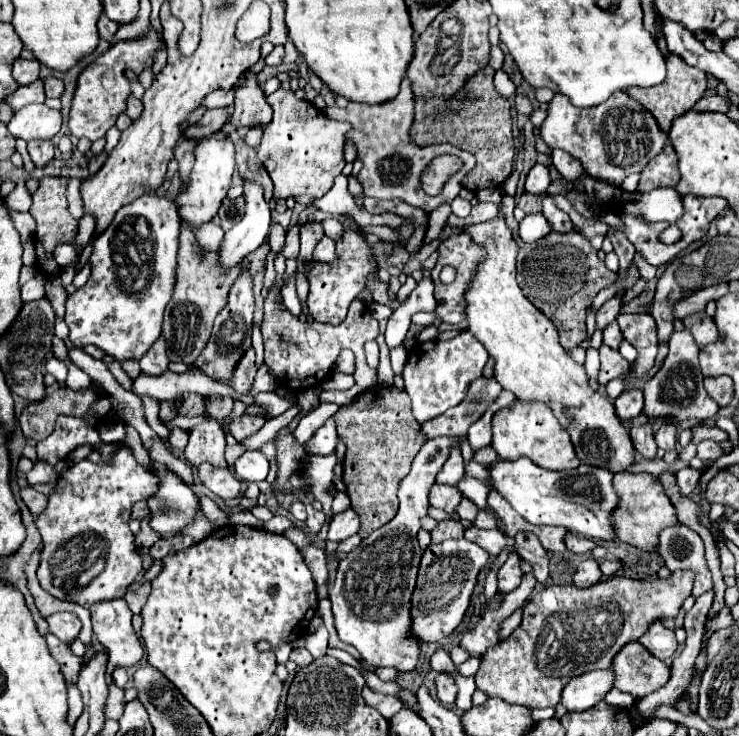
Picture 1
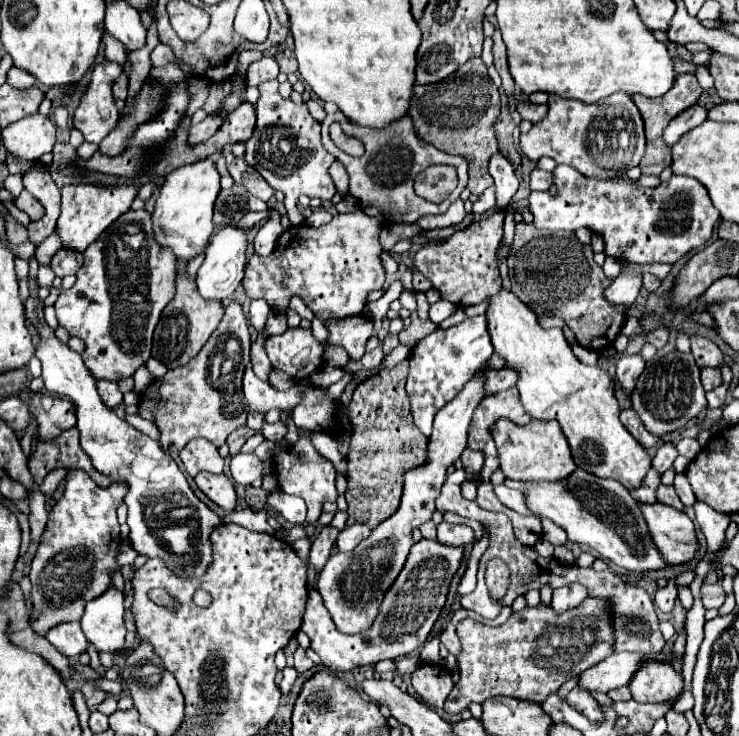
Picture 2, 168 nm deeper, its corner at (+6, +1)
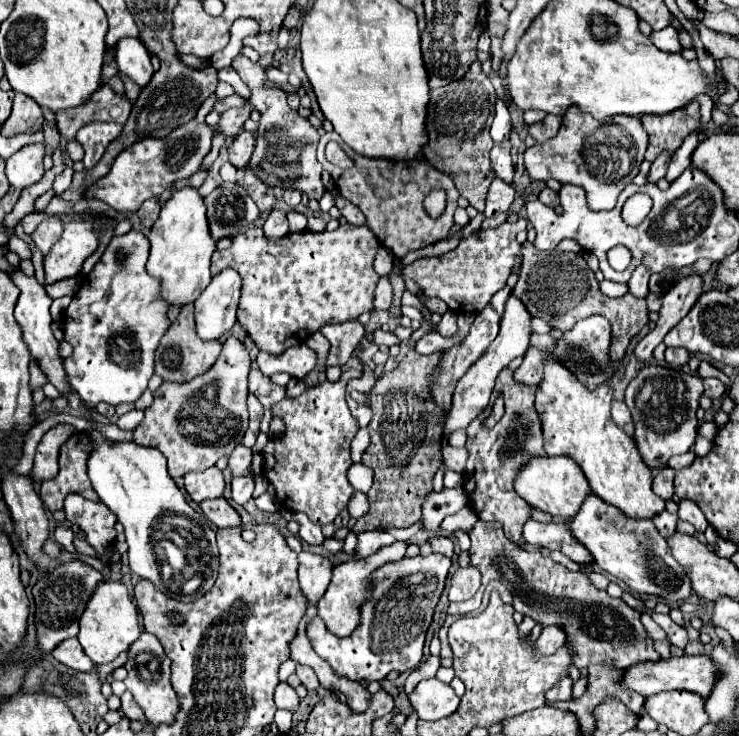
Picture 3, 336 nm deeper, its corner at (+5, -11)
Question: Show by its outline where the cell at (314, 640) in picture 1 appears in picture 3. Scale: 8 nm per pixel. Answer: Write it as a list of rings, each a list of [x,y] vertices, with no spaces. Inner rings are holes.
[[[443,554],[403,558],[383,564],[371,574],[369,596],[361,606],[361,622],[347,638],[339,638],[327,630],[323,620],[313,620],[307,636],[319,656],[323,656],[335,672],[355,682],[383,680],[391,670],[407,672],[417,668],[423,658],[423,642],[433,610],[441,598],[451,558]]]

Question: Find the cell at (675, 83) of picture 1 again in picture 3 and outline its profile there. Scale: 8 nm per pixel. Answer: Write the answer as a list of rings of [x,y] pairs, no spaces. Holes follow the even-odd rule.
[[[691,102],[687,108],[671,112],[667,116],[643,116],[641,122],[649,134],[645,160],[653,162],[663,150],[675,152],[691,132],[701,128],[699,102]]]

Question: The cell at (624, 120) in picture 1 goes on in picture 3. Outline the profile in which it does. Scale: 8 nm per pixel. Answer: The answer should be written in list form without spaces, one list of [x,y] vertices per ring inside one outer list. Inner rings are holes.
[[[569,108],[563,118],[563,128],[559,130],[559,136],[543,144],[535,144],[525,152],[525,168],[533,180],[545,182],[549,178],[555,178],[563,184],[571,182],[583,186],[591,208],[609,210],[615,208],[621,190],[631,184],[631,180],[639,174],[645,150],[647,132],[641,120],[635,120],[631,116],[595,120],[593,116],[579,112],[577,108]]]

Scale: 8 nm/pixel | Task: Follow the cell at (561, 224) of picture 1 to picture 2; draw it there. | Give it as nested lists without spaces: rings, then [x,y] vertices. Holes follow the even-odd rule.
[[[558,166],[554,170],[554,184],[558,188],[556,196],[550,192],[532,192],[528,198],[534,226],[552,232],[574,232],[586,226],[604,238],[606,256],[614,256],[620,262],[674,264],[686,252],[704,246],[720,222],[706,188],[686,176],[672,176],[658,188],[638,188],[626,180],[602,182],[586,178],[570,166]]]

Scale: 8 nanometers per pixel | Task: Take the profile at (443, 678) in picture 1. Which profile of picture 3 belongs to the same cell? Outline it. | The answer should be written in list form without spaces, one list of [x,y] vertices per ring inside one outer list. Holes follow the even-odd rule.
[[[429,678],[417,684],[417,688],[409,694],[409,702],[419,712],[421,720],[441,720],[457,710],[459,696],[449,684]]]

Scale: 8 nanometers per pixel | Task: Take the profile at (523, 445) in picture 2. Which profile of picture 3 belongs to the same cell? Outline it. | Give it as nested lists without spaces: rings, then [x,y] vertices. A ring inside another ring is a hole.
[[[541,456],[541,458],[529,460],[519,470],[519,476],[515,480],[515,492],[519,492],[519,496],[523,496],[523,500],[527,500],[533,508],[543,510],[551,516],[559,516],[563,520],[571,520],[579,512],[583,500],[591,494],[591,488],[587,484],[583,470],[571,458]]]

